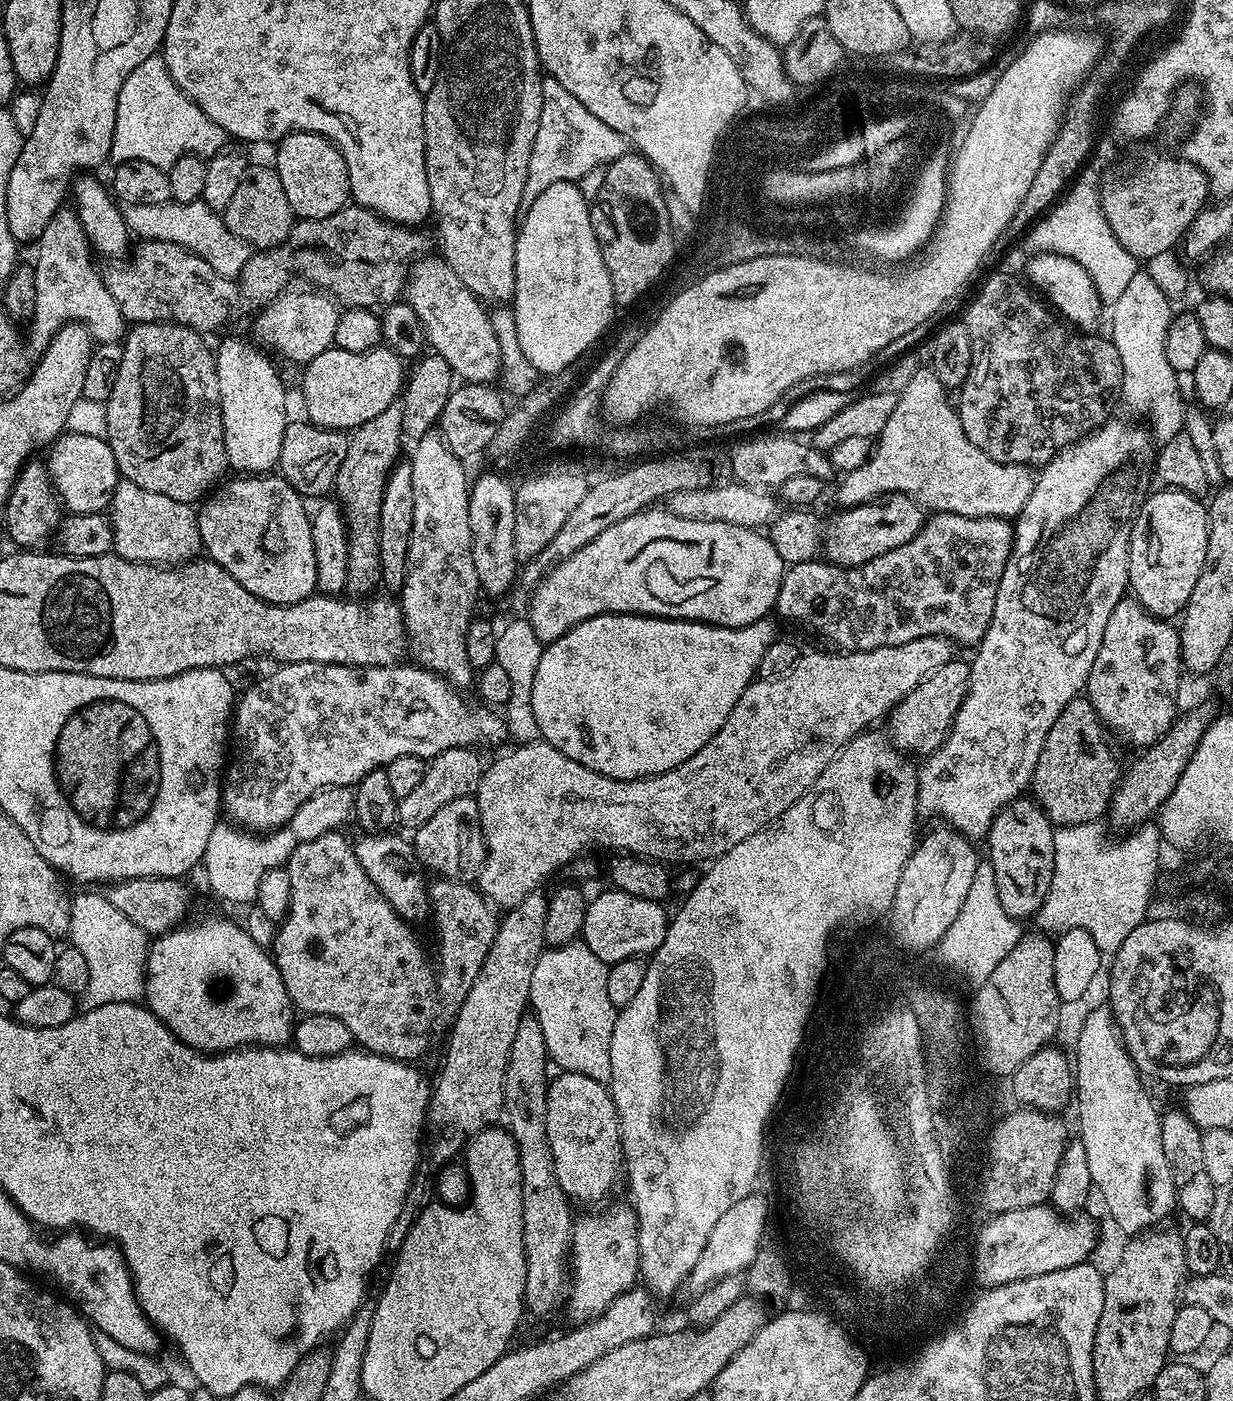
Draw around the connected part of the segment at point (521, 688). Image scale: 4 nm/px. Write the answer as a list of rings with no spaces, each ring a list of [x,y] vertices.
[[[528,619],[512,620],[496,633],[496,655],[494,662],[506,670],[510,677],[510,698],[506,705],[506,723],[508,735],[517,745],[533,744],[541,739],[538,730],[538,718],[534,718],[532,695],[534,694],[534,673],[538,670],[538,662],[542,659],[545,645],[534,634],[534,626]]]

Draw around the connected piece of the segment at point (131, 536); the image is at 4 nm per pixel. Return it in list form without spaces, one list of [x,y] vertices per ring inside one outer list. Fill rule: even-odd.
[[[121,479],[110,505],[115,555],[133,564],[179,566],[189,563],[202,552],[197,515],[197,509],[191,504],[174,502],[174,498],[166,498],[166,494],[150,494],[150,490],[142,490],[142,486]]]

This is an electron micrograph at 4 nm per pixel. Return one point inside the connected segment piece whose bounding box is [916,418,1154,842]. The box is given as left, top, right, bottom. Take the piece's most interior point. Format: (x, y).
(1068, 568)

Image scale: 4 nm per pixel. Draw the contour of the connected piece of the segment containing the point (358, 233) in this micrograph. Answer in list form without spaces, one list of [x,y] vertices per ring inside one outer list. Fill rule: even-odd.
[[[349,202],[343,208],[339,208],[332,216],[321,220],[297,219],[293,223],[290,234],[278,248],[256,254],[249,259],[248,265],[238,277],[240,288],[235,279],[218,274],[200,256],[186,251],[170,242],[158,242],[146,240],[131,249],[130,255],[123,262],[111,265],[109,272],[103,273],[104,285],[114,294],[114,302],[118,302],[118,310],[123,314],[125,321],[132,324],[149,324],[150,322],[164,321],[166,324],[184,324],[188,328],[194,328],[201,334],[209,334],[215,328],[220,328],[227,322],[228,316],[236,312],[240,304],[240,292],[248,304],[267,305],[276,299],[285,288],[293,283],[292,276],[305,276],[305,281],[327,290],[337,301],[347,304],[350,308],[375,309],[376,304],[387,306],[395,304],[401,299],[406,288],[406,281],[410,275],[410,269],[421,256],[429,251],[428,236],[416,226],[394,224],[385,220],[369,208],[363,208],[361,204]],[[337,228],[344,232],[344,241],[335,244],[328,240],[325,244],[316,244],[315,236],[319,232],[332,232]]]

